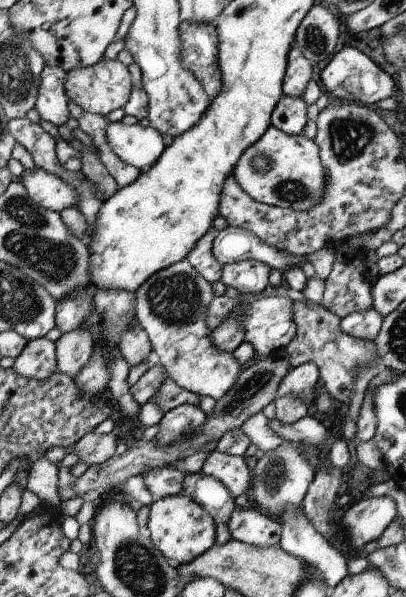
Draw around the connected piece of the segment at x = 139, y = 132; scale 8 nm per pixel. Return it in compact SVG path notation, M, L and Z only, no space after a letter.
M109 123L106 137L113 152L127 164L143 171L158 161L166 144L163 135L151 126L139 123L125 125Z

